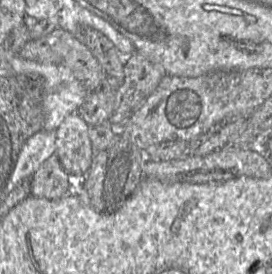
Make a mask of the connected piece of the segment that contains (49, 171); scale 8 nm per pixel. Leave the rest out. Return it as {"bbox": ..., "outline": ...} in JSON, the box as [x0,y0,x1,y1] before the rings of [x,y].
{"bbox":[30,154,80,200],"outline":[[[53,154],[46,161],[42,163],[39,169],[35,172],[30,180],[31,195],[38,198],[46,198],[50,200],[60,199],[67,194],[74,191],[76,186],[75,182],[80,180],[74,180],[62,167],[56,154]]]}

